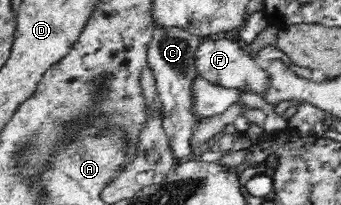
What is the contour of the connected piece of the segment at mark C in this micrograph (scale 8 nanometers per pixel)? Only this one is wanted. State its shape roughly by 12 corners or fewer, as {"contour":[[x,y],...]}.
{"contour":[[156,24],[147,63],[176,162],[192,154],[200,36]]}

